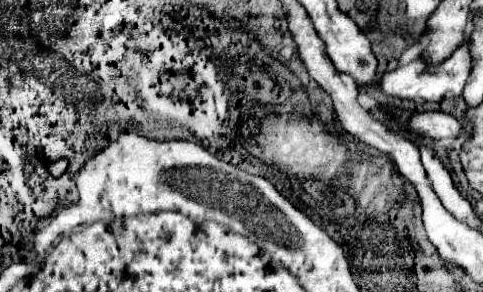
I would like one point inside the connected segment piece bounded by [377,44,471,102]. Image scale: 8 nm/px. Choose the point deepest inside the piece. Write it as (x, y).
(433, 83)

